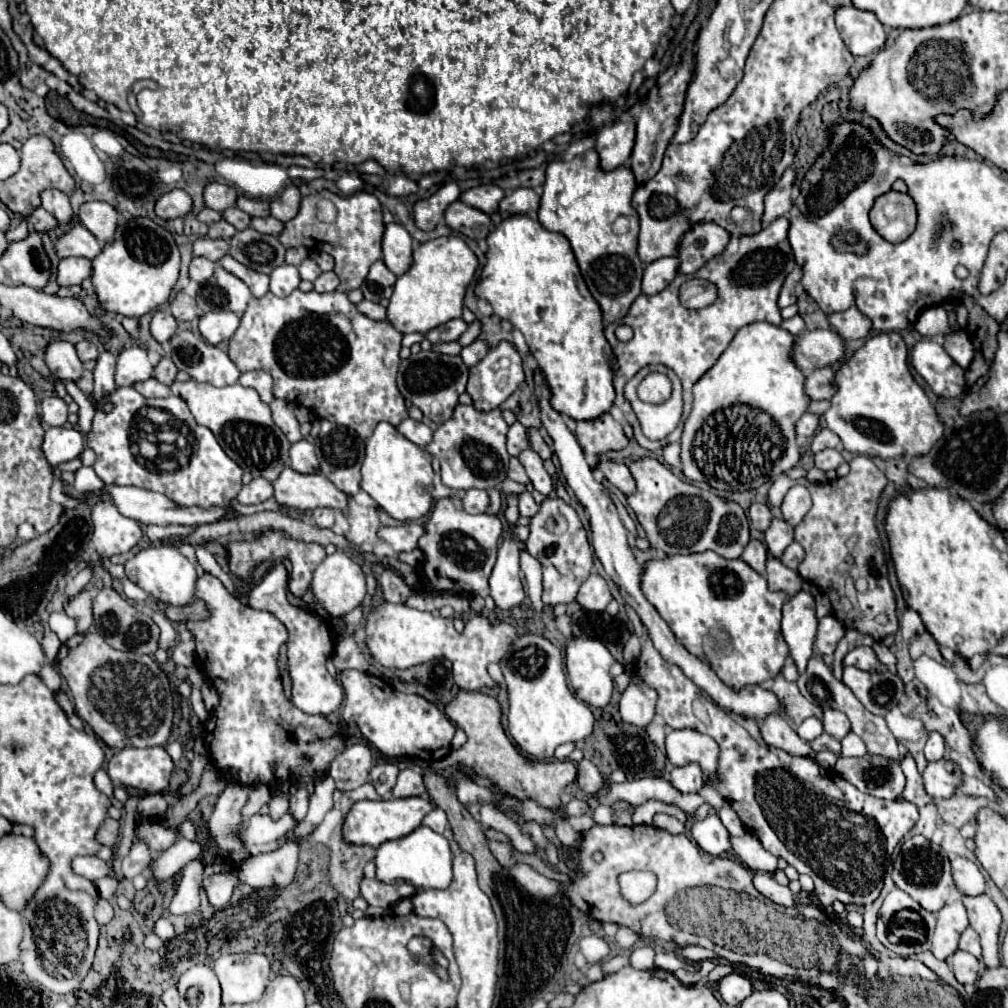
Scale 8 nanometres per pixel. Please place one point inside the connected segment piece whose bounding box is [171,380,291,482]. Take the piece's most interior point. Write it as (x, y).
(243, 425)

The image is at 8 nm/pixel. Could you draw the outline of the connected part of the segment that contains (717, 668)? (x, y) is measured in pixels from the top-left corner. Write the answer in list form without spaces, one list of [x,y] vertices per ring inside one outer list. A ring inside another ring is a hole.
[[[701,552],[689,556],[667,556],[663,560],[651,560],[645,564],[643,594],[657,608],[657,612],[667,620],[675,638],[701,662],[713,668],[713,672],[731,688],[741,690],[749,684],[761,684],[765,680],[775,678],[785,658],[789,656],[789,648],[781,636],[781,606],[787,598],[785,592],[771,592],[767,588],[767,580],[757,574],[743,560],[725,560],[715,552]]]

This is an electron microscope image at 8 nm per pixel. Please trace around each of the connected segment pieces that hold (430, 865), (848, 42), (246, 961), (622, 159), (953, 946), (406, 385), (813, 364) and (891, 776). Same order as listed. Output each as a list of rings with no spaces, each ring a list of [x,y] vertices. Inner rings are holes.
[[[419,826],[411,834],[399,838],[399,840],[389,840],[383,842],[377,848],[375,856],[375,866],[377,866],[377,880],[385,884],[393,884],[395,880],[405,880],[411,882],[415,888],[447,888],[451,884],[451,850],[449,842],[445,836],[433,832],[427,826]]]
[[[847,6],[839,8],[835,18],[841,38],[853,56],[871,56],[883,46],[885,30],[873,12]]]
[[[225,954],[213,964],[221,982],[223,1004],[251,1004],[259,1000],[269,978],[269,960],[263,954]]]
[[[613,122],[607,128],[601,128],[597,134],[597,152],[601,166],[613,170],[629,162],[631,148],[635,144],[635,124],[633,122]]]
[[[955,900],[951,904],[945,904],[939,910],[939,920],[937,920],[937,930],[933,936],[933,946],[931,952],[937,960],[947,960],[951,954],[957,952],[959,936],[963,930],[969,926],[967,912],[961,900]]]
[[[421,350],[415,356],[409,356],[401,362],[399,374],[397,374],[397,388],[403,394],[405,400],[409,400],[413,406],[417,406],[429,420],[435,424],[443,424],[451,418],[451,412],[457,406],[459,394],[465,392],[469,368],[463,364],[461,356],[447,356],[439,352],[425,352]]]
[[[813,330],[797,338],[793,358],[803,372],[833,366],[845,358],[845,340],[835,330]]]
[[[867,754],[863,758],[839,758],[835,772],[861,792],[885,800],[897,800],[905,788],[905,774],[899,762],[881,756]]]

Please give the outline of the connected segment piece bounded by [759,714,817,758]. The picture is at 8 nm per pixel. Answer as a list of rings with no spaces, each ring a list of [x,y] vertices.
[[[771,714],[769,718],[765,718],[765,722],[759,724],[761,728],[761,736],[769,746],[781,748],[791,756],[809,756],[815,758],[815,750],[803,742],[797,732],[789,726],[789,722],[781,716],[781,714]]]

